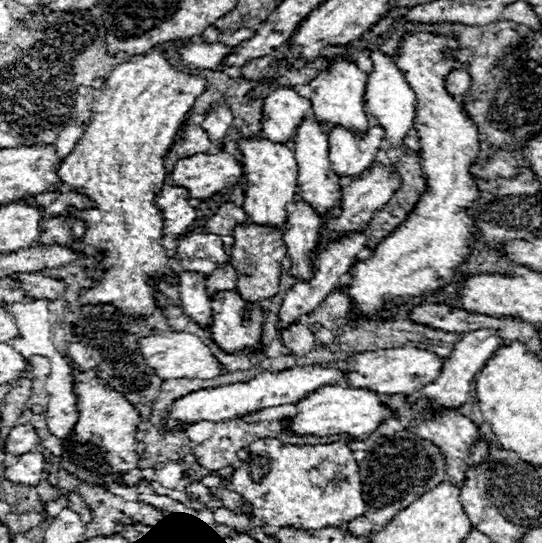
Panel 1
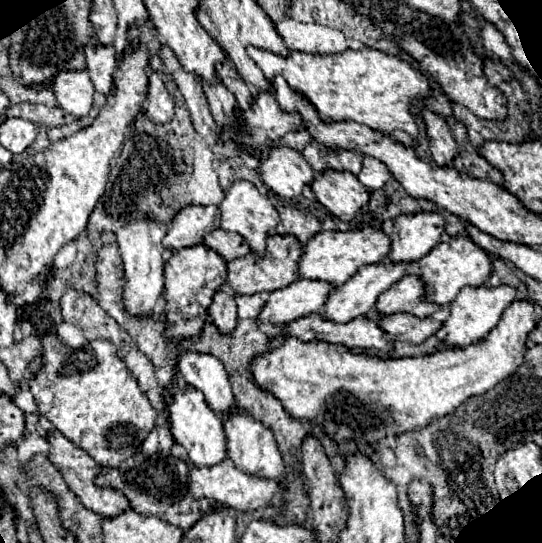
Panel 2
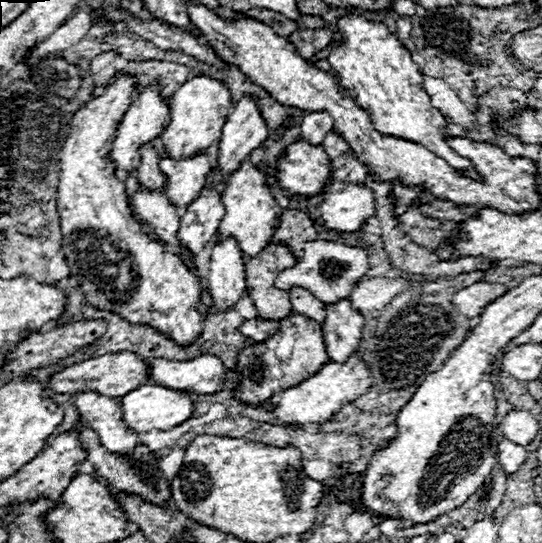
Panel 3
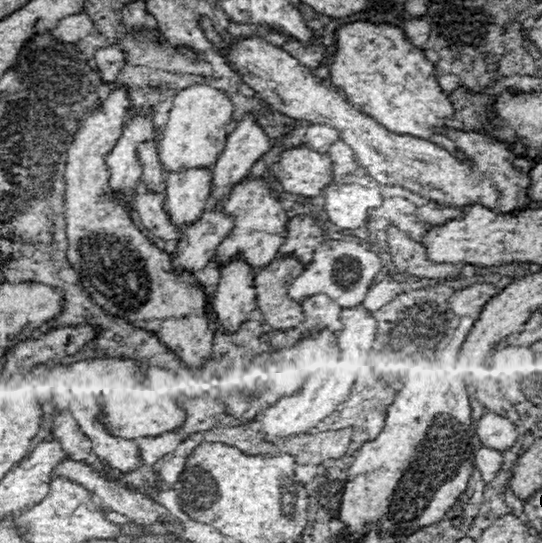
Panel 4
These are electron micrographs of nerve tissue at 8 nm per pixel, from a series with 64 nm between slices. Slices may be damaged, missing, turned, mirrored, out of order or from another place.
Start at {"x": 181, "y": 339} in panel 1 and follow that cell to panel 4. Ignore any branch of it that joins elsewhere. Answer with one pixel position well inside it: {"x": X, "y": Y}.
{"x": 296, "y": 415}

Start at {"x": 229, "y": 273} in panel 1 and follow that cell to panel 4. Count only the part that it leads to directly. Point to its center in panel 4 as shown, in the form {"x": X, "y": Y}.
{"x": 319, "y": 313}

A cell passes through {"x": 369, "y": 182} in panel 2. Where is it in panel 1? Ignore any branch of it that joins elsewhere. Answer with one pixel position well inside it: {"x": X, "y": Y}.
{"x": 218, "y": 122}

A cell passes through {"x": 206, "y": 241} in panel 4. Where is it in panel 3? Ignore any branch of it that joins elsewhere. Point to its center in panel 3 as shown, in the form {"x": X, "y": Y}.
{"x": 198, "y": 227}

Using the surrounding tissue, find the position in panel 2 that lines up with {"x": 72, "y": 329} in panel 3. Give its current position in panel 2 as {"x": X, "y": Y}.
{"x": 325, "y": 475}

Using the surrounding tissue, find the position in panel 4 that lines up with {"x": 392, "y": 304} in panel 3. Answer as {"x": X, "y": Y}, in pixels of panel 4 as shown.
{"x": 401, "y": 301}

